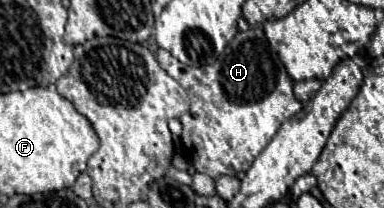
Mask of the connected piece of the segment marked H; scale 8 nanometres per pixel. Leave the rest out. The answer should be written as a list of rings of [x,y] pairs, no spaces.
[[[252,26],[246,32],[238,32],[234,40],[226,46],[224,56],[208,66],[186,66],[180,60],[176,60],[170,52],[158,50],[158,62],[160,66],[188,92],[190,96],[190,114],[188,118],[182,118],[182,144],[186,150],[188,160],[194,164],[198,172],[210,174],[210,178],[218,178],[222,174],[236,176],[238,172],[246,172],[254,158],[266,148],[266,144],[272,140],[272,136],[278,132],[282,122],[292,118],[296,112],[302,110],[302,104],[294,98],[292,86],[294,80],[288,76],[286,68],[278,60],[276,52],[270,48],[262,26]]]

